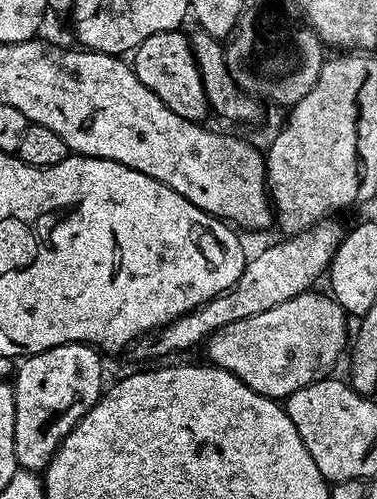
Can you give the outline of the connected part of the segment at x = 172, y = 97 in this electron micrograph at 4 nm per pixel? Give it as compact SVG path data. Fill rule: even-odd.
M166 30L149 36L133 52L133 69L137 80L145 84L177 116L190 122L202 123L203 117L209 114L205 88L201 80L199 67L195 65L195 54L191 51L188 35L179 30Z

